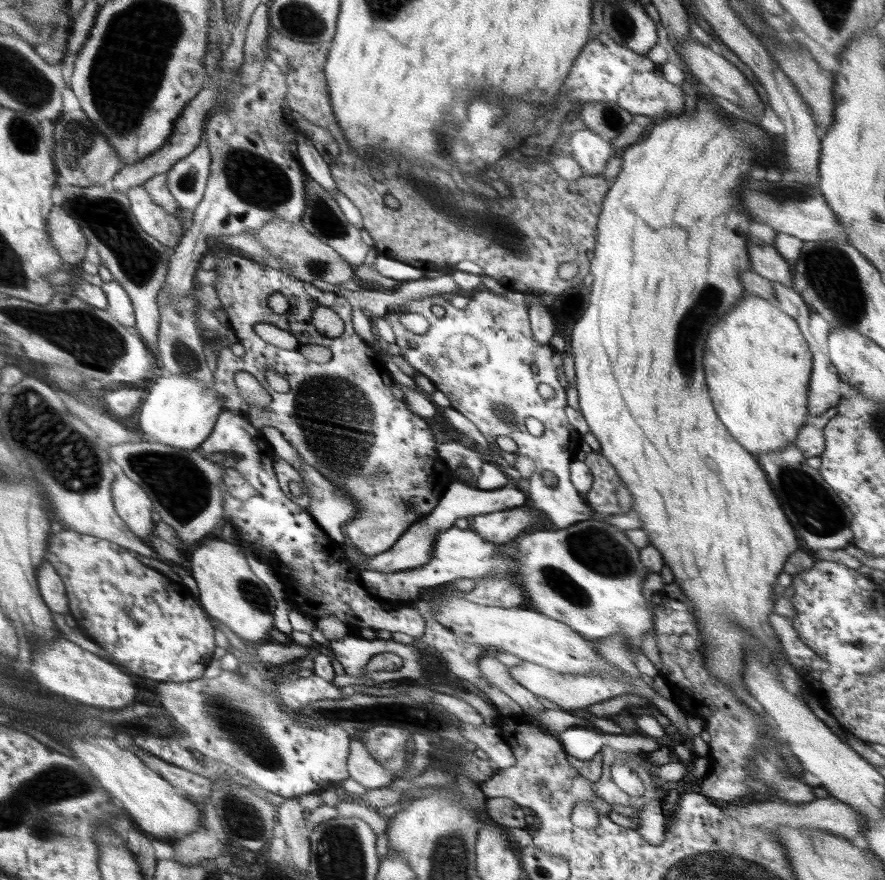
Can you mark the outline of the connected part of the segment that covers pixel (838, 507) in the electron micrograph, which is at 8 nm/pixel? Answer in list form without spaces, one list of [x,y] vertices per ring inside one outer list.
[[[790,443],[782,450],[758,453],[756,459],[764,470],[772,492],[777,496],[784,514],[796,532],[798,528],[804,528],[818,538],[834,536],[834,548],[842,548],[853,542],[853,532],[850,532],[852,511],[840,500],[836,491],[825,484],[819,470],[814,470],[806,463],[807,458],[804,458],[798,447]]]

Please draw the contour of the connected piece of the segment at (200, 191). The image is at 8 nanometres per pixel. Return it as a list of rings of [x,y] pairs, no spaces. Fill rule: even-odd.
[[[205,133],[200,138],[200,145],[165,173],[168,190],[180,207],[193,211],[201,202],[210,176],[210,165],[211,154]]]

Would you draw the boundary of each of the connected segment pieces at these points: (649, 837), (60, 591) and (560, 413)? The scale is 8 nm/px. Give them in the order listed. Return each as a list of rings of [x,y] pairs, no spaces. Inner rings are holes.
[[[662,798],[660,801],[656,799],[645,804],[635,818],[639,820],[639,827],[635,830],[644,840],[654,846],[662,844],[667,830],[662,810]]]
[[[43,559],[43,563],[37,571],[37,580],[39,583],[39,591],[43,595],[43,599],[47,601],[52,612],[58,615],[66,615],[70,611],[69,599],[67,592],[64,592],[63,580],[60,580],[57,569],[47,560]]]
[[[476,291],[469,298],[464,309],[458,309],[440,295],[427,296],[421,299],[412,299],[407,305],[395,306],[385,316],[388,324],[396,335],[395,344],[400,347],[401,356],[408,364],[417,370],[418,374],[428,377],[436,390],[443,392],[450,401],[450,407],[471,420],[484,438],[496,444],[498,436],[509,436],[516,442],[518,450],[514,453],[507,452],[508,464],[514,466],[518,456],[527,456],[534,461],[534,474],[530,476],[530,489],[528,501],[530,506],[542,510],[556,528],[571,527],[572,524],[592,518],[593,508],[586,502],[584,495],[574,488],[570,480],[569,466],[574,460],[574,454],[579,450],[583,441],[580,434],[570,425],[566,415],[567,394],[565,388],[558,381],[558,369],[563,369],[562,354],[555,351],[550,345],[540,346],[532,338],[532,329],[529,321],[529,306],[525,293],[505,292],[493,293],[492,291]],[[432,306],[442,306],[446,313],[438,318],[432,313]],[[407,312],[421,314],[428,319],[429,329],[426,334],[413,334],[406,330],[400,322],[400,317]],[[545,382],[554,388],[555,396],[552,400],[544,400],[538,393],[538,384]],[[526,418],[537,418],[544,425],[544,433],[540,437],[533,436],[526,429]],[[542,473],[554,473],[558,482],[556,487],[548,487],[542,478]]]

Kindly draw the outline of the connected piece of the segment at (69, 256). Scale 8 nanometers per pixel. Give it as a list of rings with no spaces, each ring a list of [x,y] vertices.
[[[55,206],[48,216],[48,233],[51,244],[58,248],[64,262],[76,265],[84,260],[88,241],[77,220],[61,206]]]

